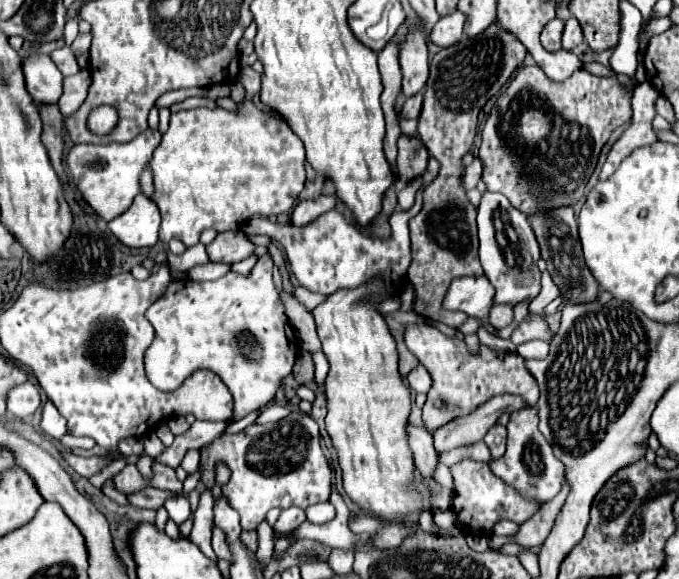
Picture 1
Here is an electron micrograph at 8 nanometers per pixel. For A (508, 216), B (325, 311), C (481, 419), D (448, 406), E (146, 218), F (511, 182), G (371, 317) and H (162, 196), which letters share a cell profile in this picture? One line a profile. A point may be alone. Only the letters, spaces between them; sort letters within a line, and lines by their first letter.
A
B G
C
D
E
F
H

